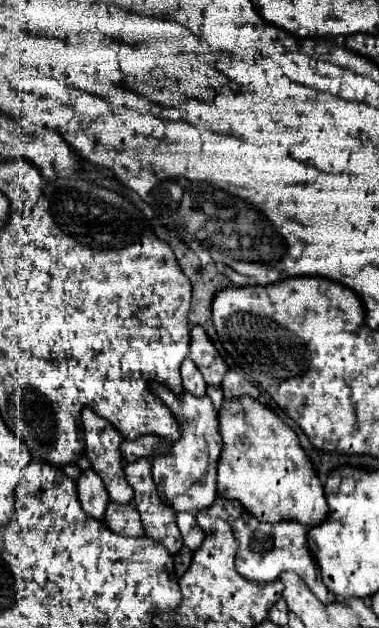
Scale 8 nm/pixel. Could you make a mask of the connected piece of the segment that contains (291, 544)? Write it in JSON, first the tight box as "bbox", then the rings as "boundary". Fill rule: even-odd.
{"bbox":[232,514,332,604],"boundary":[[[242,514],[240,518],[236,518],[232,522],[232,530],[236,534],[238,540],[238,554],[236,554],[236,570],[238,574],[242,574],[244,578],[252,580],[252,582],[274,582],[278,580],[278,576],[286,570],[296,572],[306,584],[308,588],[316,594],[316,598],[322,604],[330,604],[332,598],[328,594],[328,588],[324,586],[322,578],[320,578],[320,570],[316,566],[314,556],[308,550],[308,536],[306,536],[306,528],[300,526],[298,522],[292,520],[285,520],[282,522],[260,523],[256,522],[250,514]],[[256,532],[262,533],[262,542],[258,544],[260,548],[252,548],[252,538],[256,538]]]}

